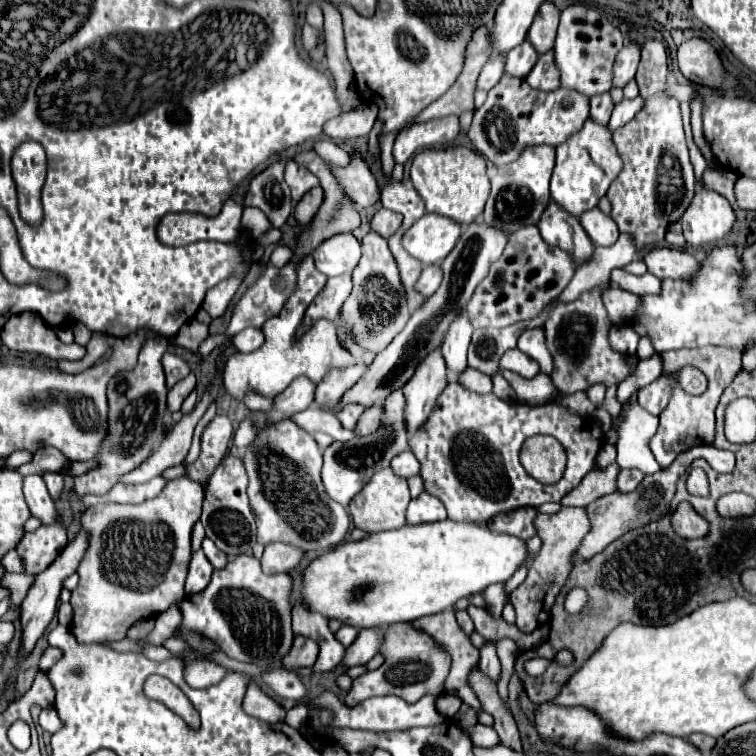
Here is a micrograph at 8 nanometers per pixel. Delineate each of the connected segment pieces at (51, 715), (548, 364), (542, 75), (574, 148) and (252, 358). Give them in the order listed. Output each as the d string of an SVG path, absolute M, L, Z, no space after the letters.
M48 707L48 709L42 709L42 713L40 713L40 727L44 729L44 731L48 731L48 733L54 733L56 729L60 729L60 719L58 719L58 715L56 715L56 711L52 709L52 707Z
M540 327L524 331L518 339L518 349L540 365L540 373L552 371L552 357L544 345L544 331Z
M552 51L538 57L538 63L528 73L526 83L538 91L556 91L558 89L558 85L560 85L558 83L558 69L554 67Z
M588 119L584 127L568 139L568 143L556 147L556 167L550 183L550 197L564 211L574 217L580 217L584 211L590 211L598 205L612 181L618 177L620 169L622 159L618 157L616 147L612 143L612 133L608 131L608 127L602 127Z
M306 255L298 261L296 273L298 273L298 281L296 281L294 293L288 297L282 311L276 317L268 319L262 327L264 337L266 337L264 345L246 355L234 353L228 357L228 361L224 365L224 373L222 373L224 385L226 385L228 393L240 401L248 389L254 389L266 397L276 397L276 395L280 395L280 391L284 391L290 385L292 379L296 379L300 375L306 375L314 383L318 383L328 373L330 367L346 367L346 365L356 363L356 359L350 355L350 351L340 345L333 321L319 319L304 335L296 338L296 329L302 323L306 307L314 301L314 297L326 285L326 275L316 271L310 255Z

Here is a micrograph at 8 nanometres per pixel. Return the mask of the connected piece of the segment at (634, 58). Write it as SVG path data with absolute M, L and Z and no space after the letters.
M626 43L624 49L618 53L616 63L614 63L614 79L612 85L624 89L624 85L634 79L636 67L640 61L640 47L636 43Z

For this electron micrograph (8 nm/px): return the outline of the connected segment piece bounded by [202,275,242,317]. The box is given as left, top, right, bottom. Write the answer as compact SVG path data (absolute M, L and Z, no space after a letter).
M236 275L228 277L228 281L218 283L216 287L212 287L212 289L206 293L206 297L204 297L204 305L202 305L202 307L204 307L212 317L222 315L222 313L226 311L228 303L232 301L234 293L238 291L240 283L242 283L242 277L236 277Z

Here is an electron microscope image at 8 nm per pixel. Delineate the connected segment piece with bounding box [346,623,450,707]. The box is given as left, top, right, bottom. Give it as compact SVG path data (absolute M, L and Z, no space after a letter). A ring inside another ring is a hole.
M394 623L386 629L386 639L382 645L386 661L376 669L354 679L352 689L346 695L346 705L354 707L360 701L376 695L398 695L408 703L416 703L422 695L438 695L442 691L444 679L450 671L450 657L436 647L436 643L422 631L408 627L406 623ZM420 661L420 679L418 679ZM352 697L352 699L350 699Z

